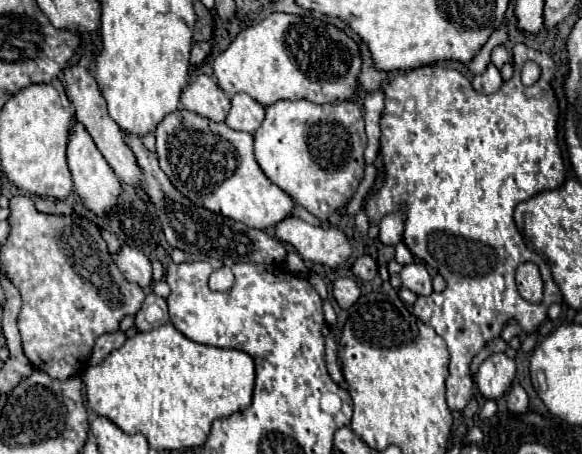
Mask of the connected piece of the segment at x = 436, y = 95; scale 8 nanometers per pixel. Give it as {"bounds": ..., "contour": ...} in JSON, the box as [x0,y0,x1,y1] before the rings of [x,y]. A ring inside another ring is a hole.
{"bounds":[365,43,565,411],"contour":[[[519,43],[513,47],[513,67],[513,79],[505,81],[503,87],[493,95],[477,93],[463,73],[443,65],[425,65],[399,73],[383,91],[385,109],[381,115],[379,151],[385,167],[385,183],[375,195],[367,199],[365,213],[369,217],[369,225],[377,225],[381,217],[399,211],[401,205],[405,213],[403,243],[425,265],[439,271],[447,283],[445,291],[419,297],[413,305],[413,313],[417,319],[435,329],[435,333],[441,335],[449,347],[451,361],[447,375],[447,405],[451,411],[465,409],[473,393],[469,363],[487,341],[499,337],[509,321],[517,321],[525,333],[533,333],[547,317],[547,307],[551,303],[563,301],[547,263],[525,245],[519,229],[513,223],[513,209],[517,203],[527,201],[541,191],[557,189],[565,181],[565,163],[557,145],[555,129],[559,107],[549,85],[551,77],[555,75],[555,63],[551,55],[539,53]],[[527,61],[535,61],[541,67],[541,77],[531,87],[521,83],[521,69]],[[525,261],[535,263],[541,271],[541,305],[525,301],[517,291],[515,269]]]}

